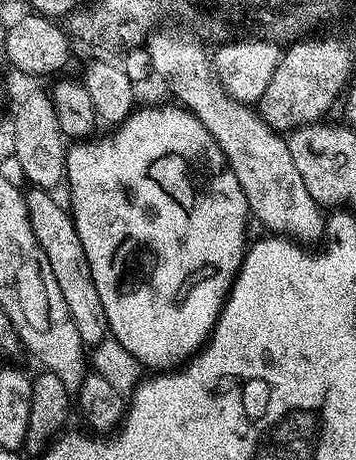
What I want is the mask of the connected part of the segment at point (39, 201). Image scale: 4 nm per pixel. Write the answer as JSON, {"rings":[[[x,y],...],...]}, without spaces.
{"rings":[[[35,187],[29,191],[31,193],[27,192],[25,198],[34,237],[40,243],[52,267],[52,275],[56,283],[60,283],[60,295],[64,295],[64,303],[68,303],[72,323],[76,323],[76,331],[80,331],[83,346],[96,346],[108,336],[106,316],[104,307],[100,303],[100,295],[96,295],[96,283],[92,283],[92,271],[84,255],[80,235],[76,235],[74,218],[70,216],[67,206],[63,202],[61,205],[53,197],[55,196],[53,192]]]}

